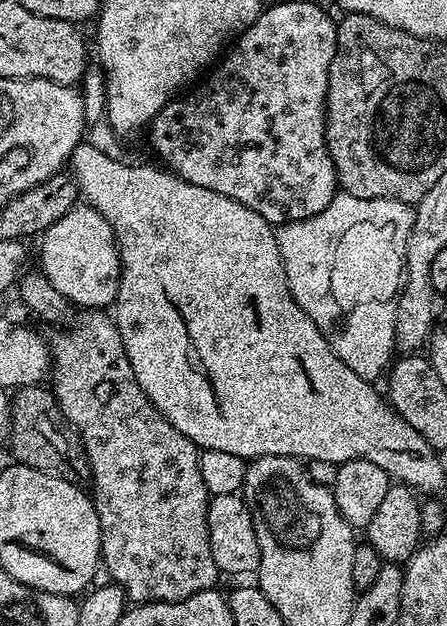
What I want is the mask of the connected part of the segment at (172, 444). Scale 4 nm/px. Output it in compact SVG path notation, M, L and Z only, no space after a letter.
M89 309L76 319L68 329L61 329L54 339L51 339L51 390L57 399L57 404L65 415L69 426L79 436L85 452L89 458L89 469L91 472L91 498L101 526L101 557L103 567L109 570L108 577L114 584L122 587L126 596L134 604L139 603L178 603L187 597L191 597L200 591L212 591L218 586L219 572L215 565L215 557L211 557L211 541L207 533L207 509L209 508L210 493L201 476L201 456L199 448L179 433L171 421L167 421L159 413L159 409L139 389L139 381L135 381L135 373L131 369L131 361L127 361L127 353L123 349L123 341L117 332L116 322L105 316L106 312L101 309Z

